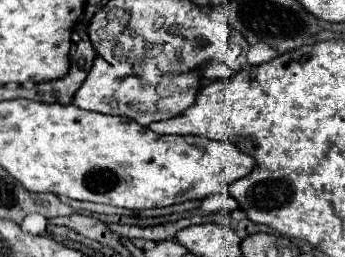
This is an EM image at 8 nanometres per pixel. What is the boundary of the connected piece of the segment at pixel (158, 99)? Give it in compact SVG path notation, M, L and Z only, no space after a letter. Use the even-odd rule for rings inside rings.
M97 57L87 79L75 93L73 105L87 111L91 109L95 113L127 117L147 127L149 123L171 119L181 111L185 111L195 101L199 87L201 81L197 77L197 71L181 73L181 75L161 75L161 77L115 77L113 67L105 63L101 57Z

